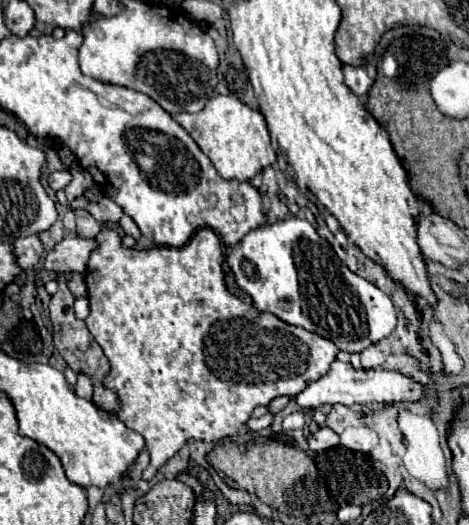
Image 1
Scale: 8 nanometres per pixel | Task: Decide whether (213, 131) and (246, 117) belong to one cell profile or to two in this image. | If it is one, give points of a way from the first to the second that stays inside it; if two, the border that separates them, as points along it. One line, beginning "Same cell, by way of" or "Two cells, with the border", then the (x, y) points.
Same cell, by way of (230, 132)

